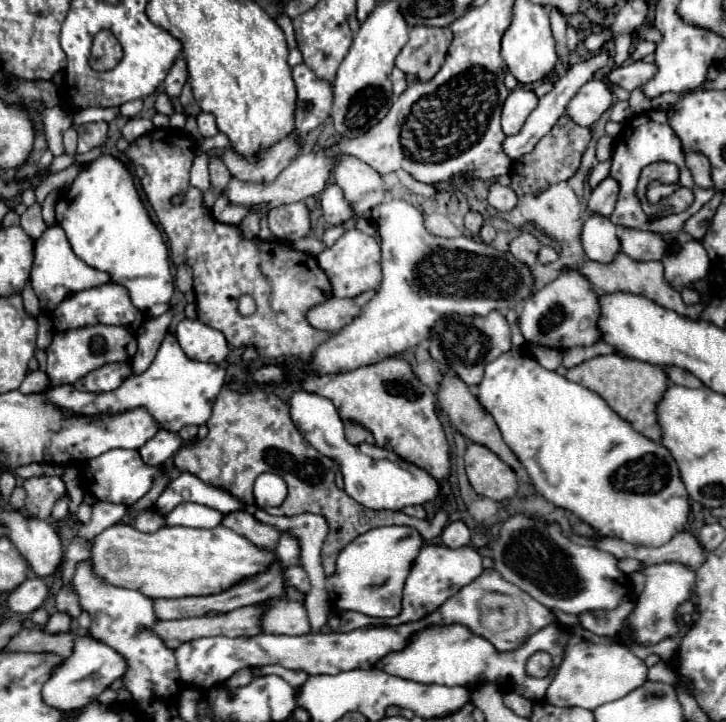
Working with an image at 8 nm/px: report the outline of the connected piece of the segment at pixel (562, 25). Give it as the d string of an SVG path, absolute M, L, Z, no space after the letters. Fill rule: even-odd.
M547 7L549 11L549 19L551 19L551 27L553 27L553 35L557 39L557 53L559 57L567 55L567 45L565 45L565 29L567 29L567 19L561 15L561 11L557 11L555 7Z

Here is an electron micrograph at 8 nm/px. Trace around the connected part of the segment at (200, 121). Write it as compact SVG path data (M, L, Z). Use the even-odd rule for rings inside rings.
M199 113L197 115L197 127L199 127L199 133L203 137L213 137L217 133L217 125L215 125L215 117L209 115L209 113Z

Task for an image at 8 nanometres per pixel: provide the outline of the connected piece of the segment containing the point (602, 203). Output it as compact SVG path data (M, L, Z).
M607 177L593 189L589 199L589 211L609 217L613 213L615 203L617 203L617 181L613 177Z

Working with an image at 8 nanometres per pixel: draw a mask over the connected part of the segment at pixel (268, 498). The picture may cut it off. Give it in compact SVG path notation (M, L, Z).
M263 473L255 481L255 503L259 507L279 507L285 501L287 485L279 475Z

